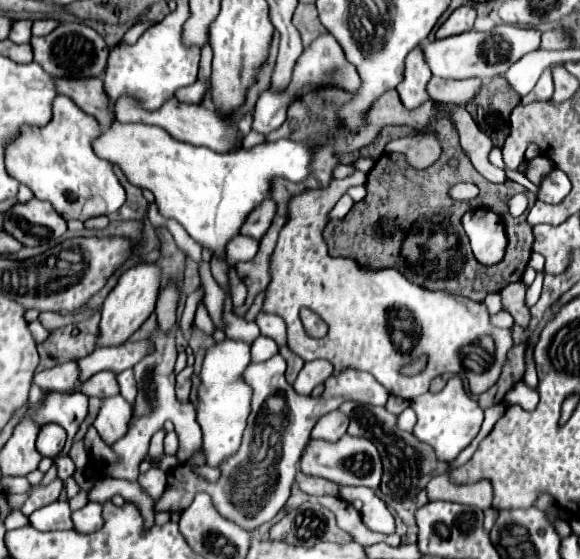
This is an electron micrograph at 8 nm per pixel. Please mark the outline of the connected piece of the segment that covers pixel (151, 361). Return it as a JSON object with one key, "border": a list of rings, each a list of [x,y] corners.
{"border":[[[176,326],[170,332],[162,332],[160,328],[156,328],[152,332],[152,336],[148,338],[148,342],[152,344],[152,350],[134,366],[134,376],[138,382],[138,396],[136,396],[132,420],[128,424],[128,432],[124,434],[124,438],[116,440],[110,446],[110,450],[118,456],[118,462],[94,460],[94,466],[100,474],[110,474],[112,478],[138,478],[138,474],[140,474],[138,466],[148,456],[150,438],[156,430],[160,430],[164,426],[166,420],[174,422],[175,432],[178,434],[179,449],[176,457],[180,463],[186,462],[194,454],[194,450],[200,450],[202,432],[196,422],[196,410],[194,410],[192,402],[180,402],[174,392],[174,386],[176,386],[176,374],[174,374],[176,342],[174,340],[176,340]]]}

